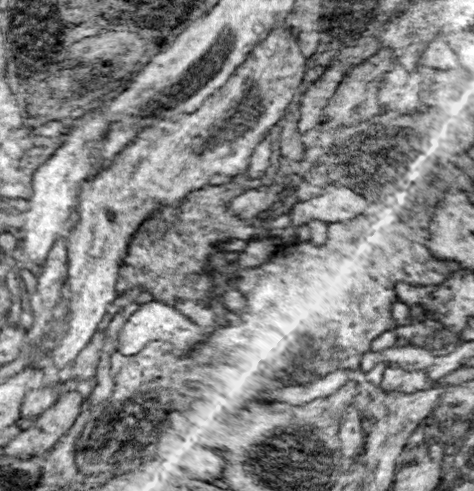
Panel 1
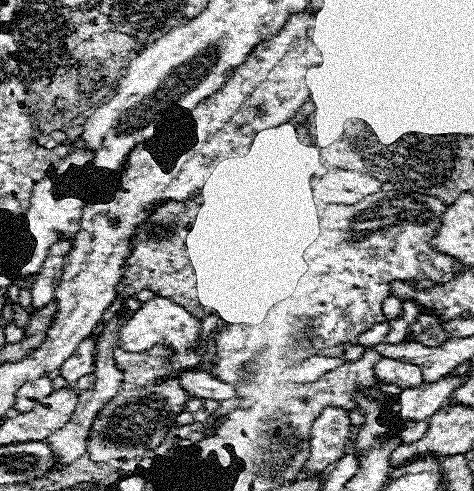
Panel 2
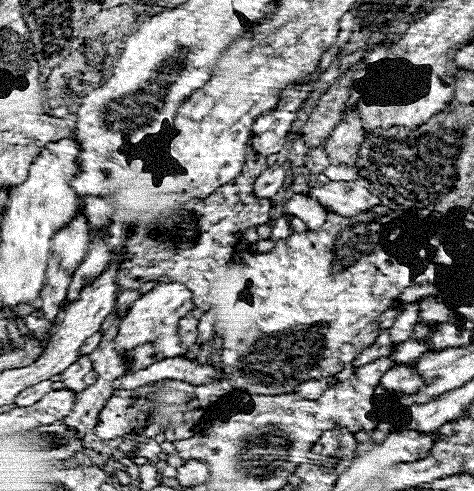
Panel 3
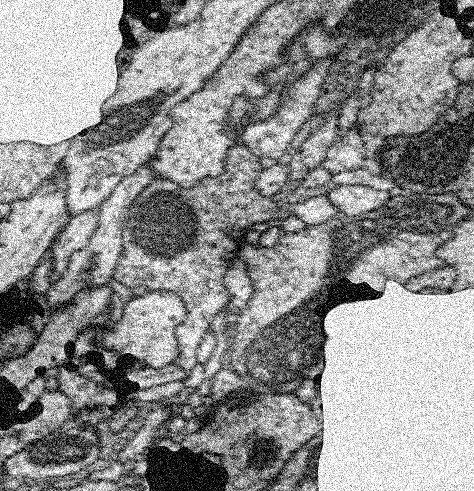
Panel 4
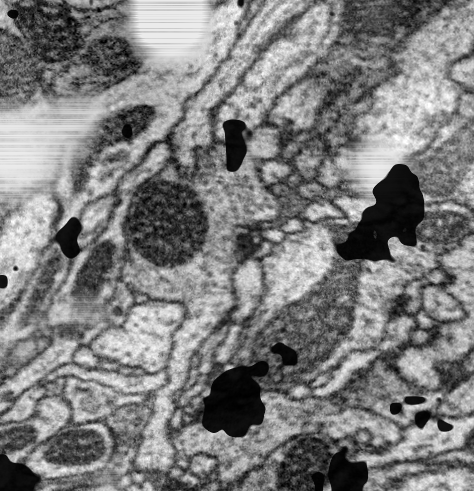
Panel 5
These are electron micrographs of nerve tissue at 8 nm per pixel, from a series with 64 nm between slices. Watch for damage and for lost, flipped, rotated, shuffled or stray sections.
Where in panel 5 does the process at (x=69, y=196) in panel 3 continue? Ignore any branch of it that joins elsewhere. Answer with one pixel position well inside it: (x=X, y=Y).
(x=24, y=236)

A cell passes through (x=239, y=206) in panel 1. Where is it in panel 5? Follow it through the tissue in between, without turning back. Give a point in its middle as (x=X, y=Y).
(x=272, y=172)

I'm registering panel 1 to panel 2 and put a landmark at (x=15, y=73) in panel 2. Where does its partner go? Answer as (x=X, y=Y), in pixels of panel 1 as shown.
(x=9, y=68)

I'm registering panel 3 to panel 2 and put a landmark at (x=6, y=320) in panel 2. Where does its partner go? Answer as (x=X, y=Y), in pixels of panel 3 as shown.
(x=10, y=336)

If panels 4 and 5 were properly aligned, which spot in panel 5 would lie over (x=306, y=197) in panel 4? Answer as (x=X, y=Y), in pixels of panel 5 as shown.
(x=305, y=199)

